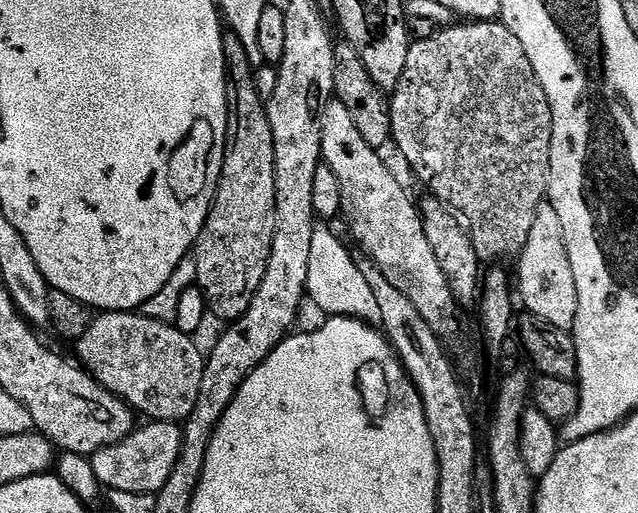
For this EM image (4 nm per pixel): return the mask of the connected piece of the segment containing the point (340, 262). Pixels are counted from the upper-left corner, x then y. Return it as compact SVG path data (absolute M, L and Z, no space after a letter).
M317 226L314 241L310 243L307 294L325 311L325 316L349 315L351 319L379 320L374 289L370 289L370 281L366 281L358 259L344 248L343 241L328 227L331 226Z

